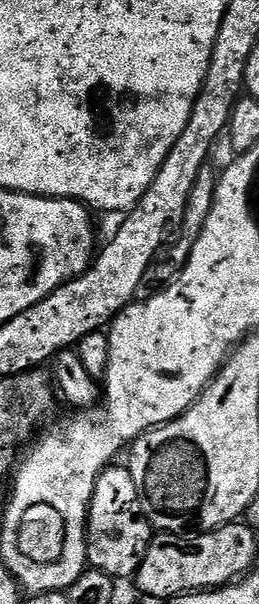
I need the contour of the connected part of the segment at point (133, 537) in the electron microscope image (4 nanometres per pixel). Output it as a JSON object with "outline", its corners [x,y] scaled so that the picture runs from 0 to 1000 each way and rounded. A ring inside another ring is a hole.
{"outline":[[[452,773],[402,775],[367,798],[344,833],[344,858],[328,864],[328,925],[355,945],[467,962],[494,954],[498,959],[525,955],[552,917],[568,917],[568,904],[595,891],[598,876],[552,851],[494,773]]]}

